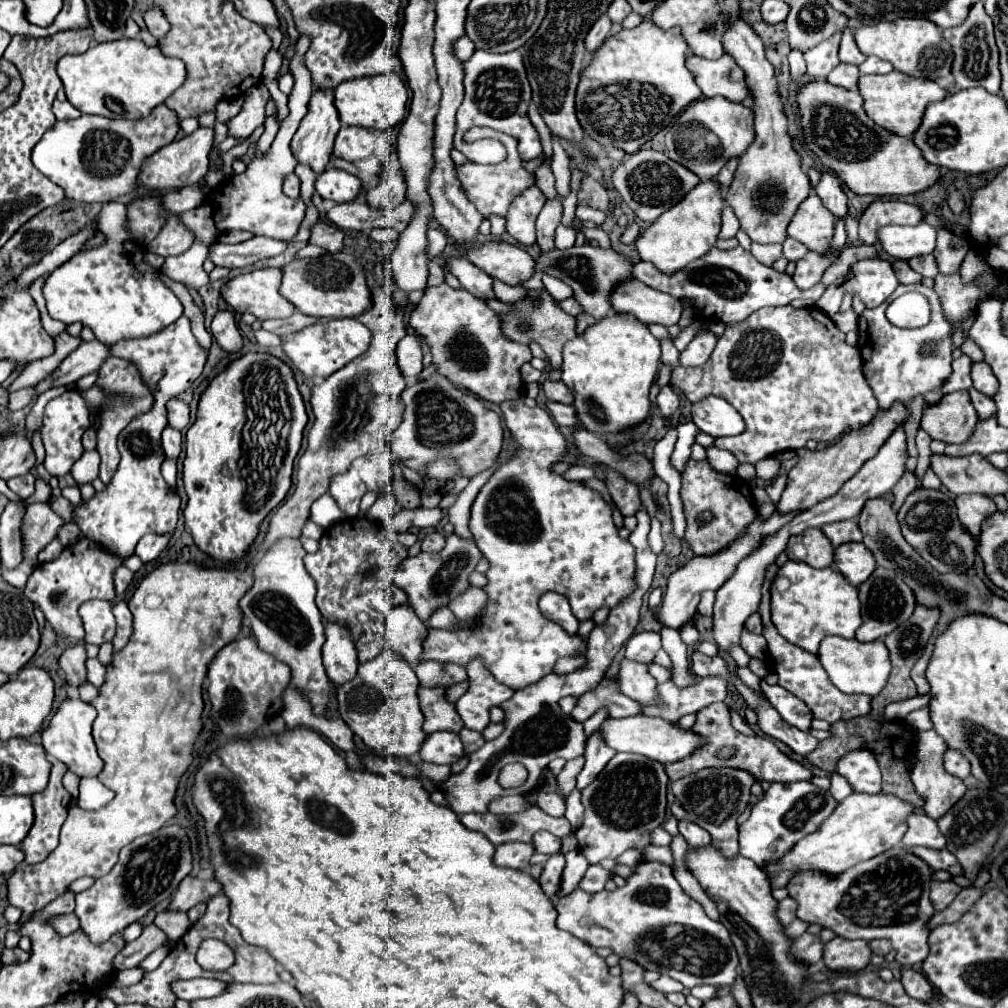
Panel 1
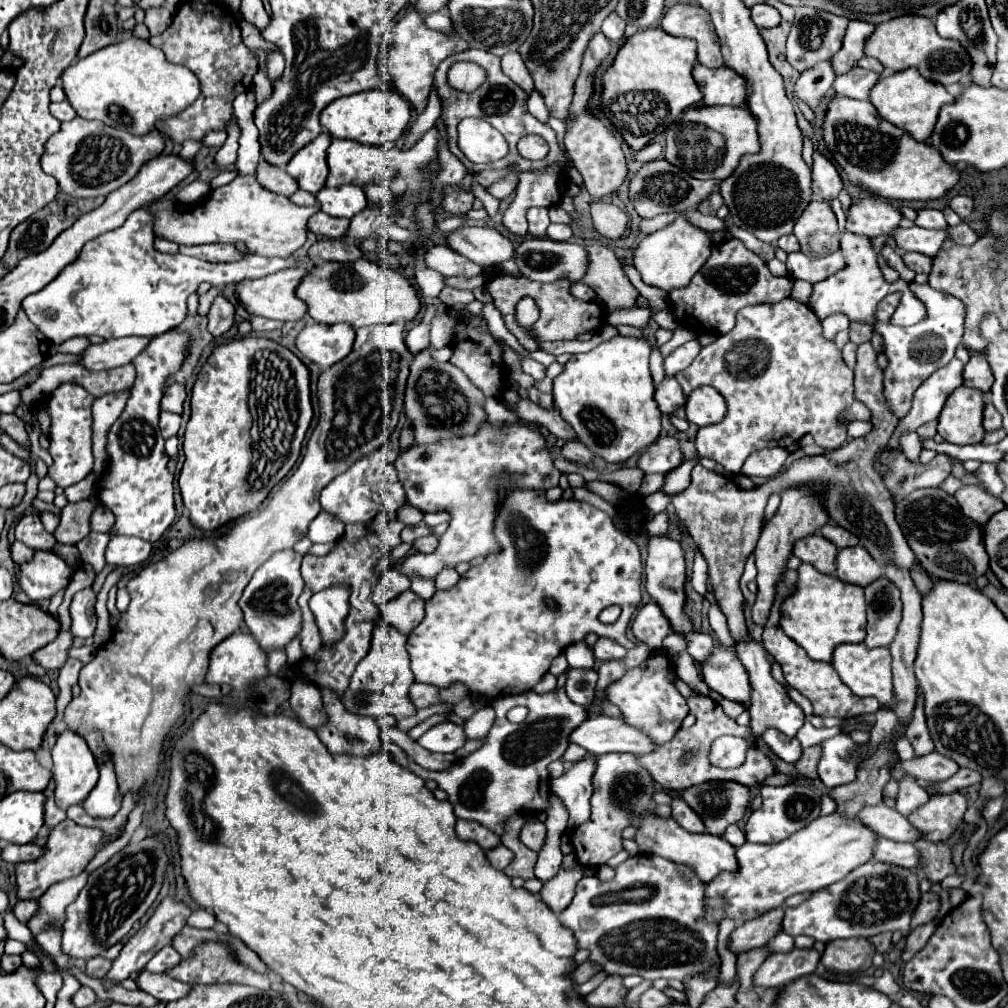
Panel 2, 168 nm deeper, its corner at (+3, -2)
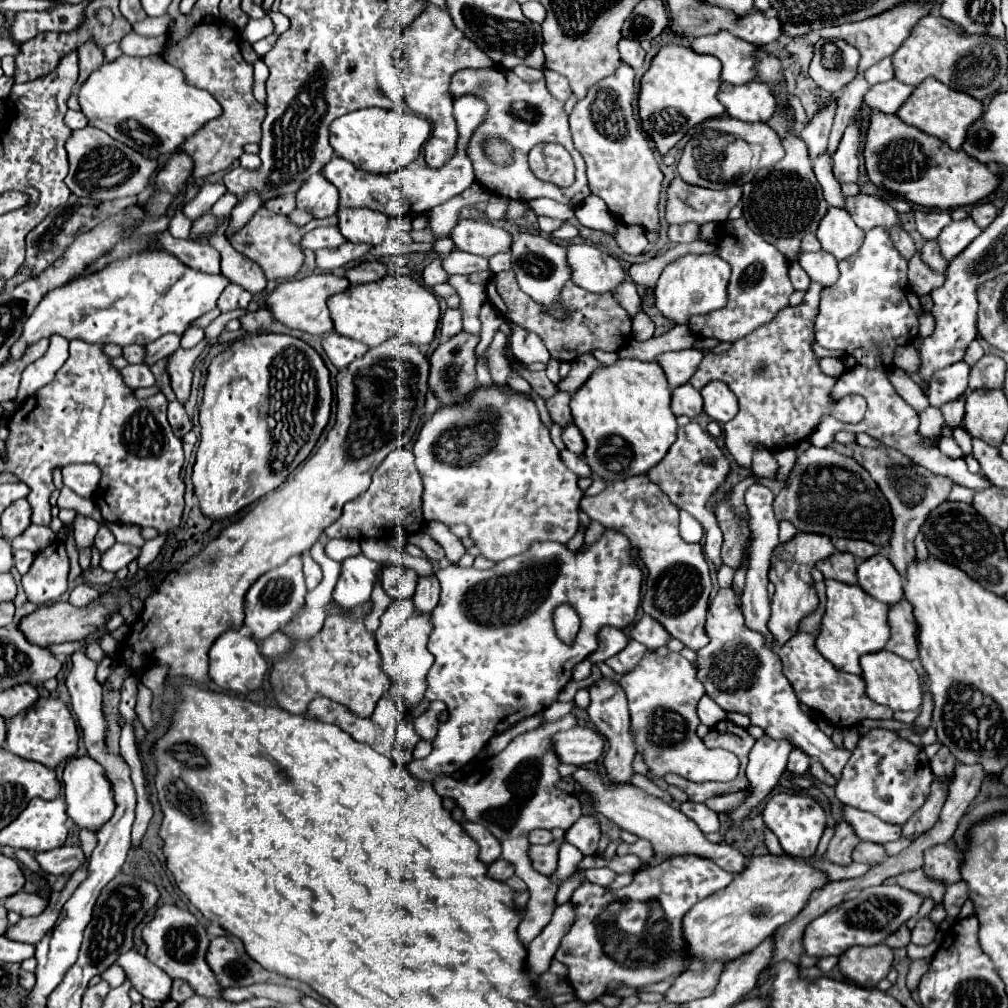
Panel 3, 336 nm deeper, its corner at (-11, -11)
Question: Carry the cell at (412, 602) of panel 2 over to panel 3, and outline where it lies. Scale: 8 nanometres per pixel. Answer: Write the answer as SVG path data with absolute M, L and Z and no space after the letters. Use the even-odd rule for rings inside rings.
M434 574L418 576L418 586L416 586L416 592L412 596L414 606L418 606L418 610L432 612L436 608L436 604L438 604L438 598L440 598L438 578Z

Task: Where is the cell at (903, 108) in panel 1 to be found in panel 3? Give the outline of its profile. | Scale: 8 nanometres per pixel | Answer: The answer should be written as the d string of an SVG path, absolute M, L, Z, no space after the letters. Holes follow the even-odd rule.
M926 78L916 90L914 94L904 102L904 106L900 106L898 110L898 118L904 120L910 126L916 126L918 130L932 134L936 138L940 138L942 142L946 142L952 150L960 150L962 142L966 140L966 130L984 114L984 104L964 92L952 90L946 84L938 82L936 78Z

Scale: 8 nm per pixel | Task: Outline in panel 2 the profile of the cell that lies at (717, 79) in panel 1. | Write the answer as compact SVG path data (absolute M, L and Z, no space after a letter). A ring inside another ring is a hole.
M696 63L692 69L692 77L702 91L702 101L706 105L740 107L746 103L746 81L730 67L708 69Z

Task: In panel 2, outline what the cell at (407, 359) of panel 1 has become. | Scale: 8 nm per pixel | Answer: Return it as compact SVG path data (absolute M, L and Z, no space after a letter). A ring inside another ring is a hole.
M420 323L420 325L412 327L406 335L406 345L408 345L408 351L412 355L428 349L430 347L430 327L426 323Z

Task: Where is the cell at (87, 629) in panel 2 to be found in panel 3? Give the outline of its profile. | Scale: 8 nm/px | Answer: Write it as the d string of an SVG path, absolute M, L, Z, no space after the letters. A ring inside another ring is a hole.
M78 584L70 590L70 602L74 606L86 606L90 600L94 600L98 596L100 596L100 592L88 584Z

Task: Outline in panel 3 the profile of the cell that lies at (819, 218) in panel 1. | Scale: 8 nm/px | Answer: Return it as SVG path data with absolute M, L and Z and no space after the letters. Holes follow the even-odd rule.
M830 206L816 232L822 248L834 254L836 260L852 256L864 242L864 230L854 224L850 214L842 208Z

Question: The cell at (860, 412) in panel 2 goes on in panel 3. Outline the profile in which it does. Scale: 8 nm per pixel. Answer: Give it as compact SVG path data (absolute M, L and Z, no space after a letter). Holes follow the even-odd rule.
M874 228L866 232L862 248L850 258L838 264L840 278L834 286L826 286L820 292L820 312L816 316L814 334L816 342L826 350L842 352L844 356L852 356L856 360L854 368L838 376L834 390L830 392L832 402L842 400L848 394L864 396L868 404L868 412L858 424L844 424L836 418L822 418L812 434L814 446L828 446L838 430L848 432L866 432L878 442L892 446L906 454L912 462L924 466L932 474L950 478L954 484L984 490L990 482L980 474L970 474L964 458L950 458L940 452L936 444L926 444L926 438L920 436L918 412L906 404L888 380L888 372L892 368L894 350L898 346L912 344L918 338L918 318L906 300L908 278L906 278L906 260L896 250L890 234L882 228Z

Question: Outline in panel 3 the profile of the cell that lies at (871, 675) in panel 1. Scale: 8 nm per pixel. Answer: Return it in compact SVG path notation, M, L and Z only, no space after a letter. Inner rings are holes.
M880 650L874 654L866 654L860 658L862 664L862 678L866 680L866 692L868 696L884 706L890 706L892 710L918 710L922 704L922 680L916 670L916 666L910 660L900 658L894 652Z

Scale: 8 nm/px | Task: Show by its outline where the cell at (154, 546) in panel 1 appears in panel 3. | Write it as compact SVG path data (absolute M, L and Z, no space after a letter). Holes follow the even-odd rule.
M116 542L100 556L100 568L104 568L106 572L118 572L122 566L128 566L134 558L138 558L138 554L140 550L136 546Z

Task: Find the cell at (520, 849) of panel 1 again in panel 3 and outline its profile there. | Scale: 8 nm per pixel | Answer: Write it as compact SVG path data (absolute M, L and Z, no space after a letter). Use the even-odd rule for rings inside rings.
M498 858L496 862L492 862L492 864L488 866L488 876L494 878L494 880L506 882L508 878L514 876L514 866L512 866L510 862L506 862L504 858Z

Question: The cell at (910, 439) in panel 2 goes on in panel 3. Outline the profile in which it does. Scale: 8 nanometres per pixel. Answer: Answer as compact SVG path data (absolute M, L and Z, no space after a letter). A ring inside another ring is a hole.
M892 368L888 374L888 380L892 382L894 390L916 410L922 412L928 406L928 398L922 394L922 390L918 388L918 384L904 372L898 368Z

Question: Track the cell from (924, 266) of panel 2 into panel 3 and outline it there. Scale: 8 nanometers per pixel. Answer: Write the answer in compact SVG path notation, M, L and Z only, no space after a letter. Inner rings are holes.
M928 240L924 246L922 246L922 260L936 272L946 272L946 258L942 258L940 250L938 250L938 242L936 240Z

